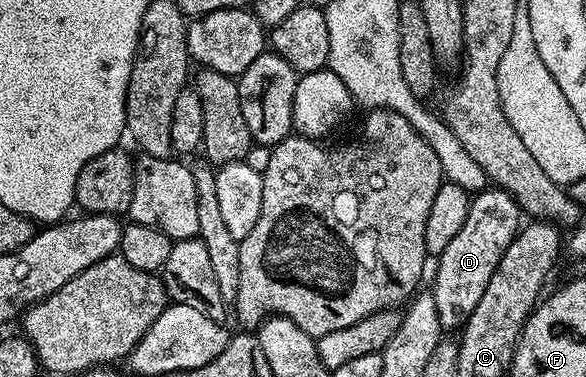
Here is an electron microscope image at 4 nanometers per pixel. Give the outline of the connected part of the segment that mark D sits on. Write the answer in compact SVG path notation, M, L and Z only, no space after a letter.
M486 188L471 200L469 216L461 232L449 243L449 248L437 256L439 267L435 270L435 287L430 287L433 304L437 304L439 324L444 331L458 331L469 320L473 308L481 301L481 295L493 276L493 268L501 264L505 248L521 229L521 211L509 192L498 188Z

